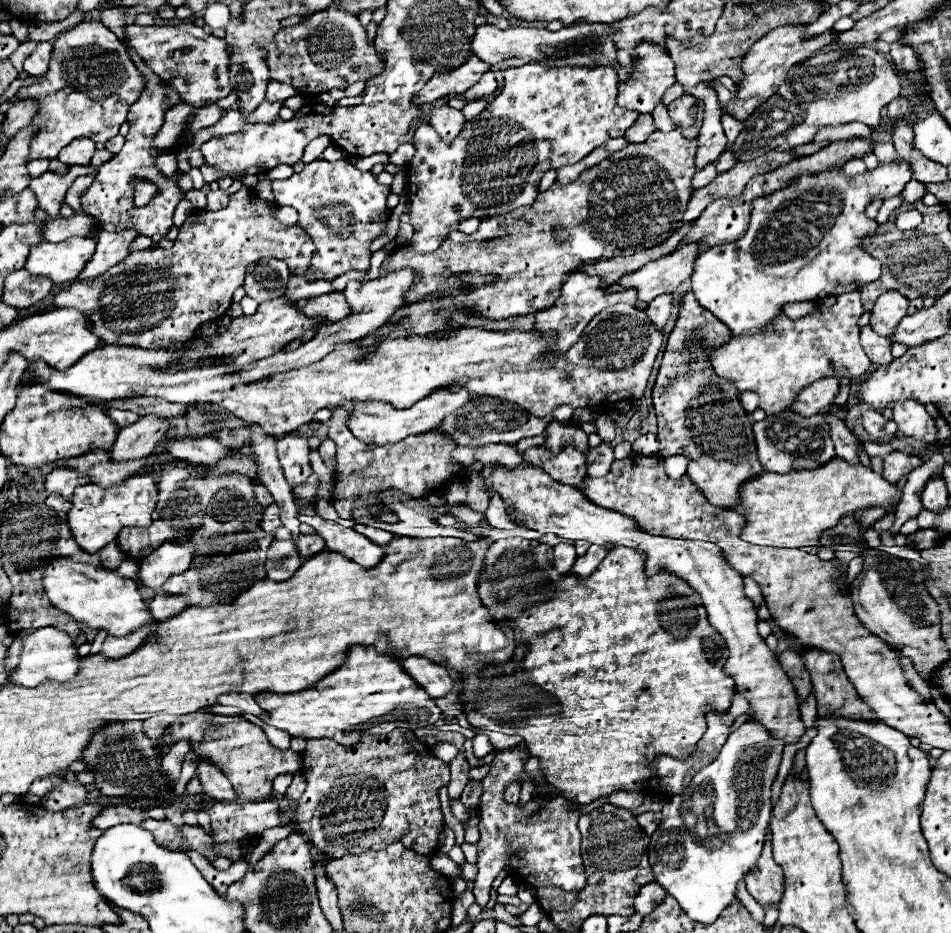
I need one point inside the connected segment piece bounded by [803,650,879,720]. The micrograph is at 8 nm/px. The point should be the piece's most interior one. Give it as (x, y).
(835, 695)

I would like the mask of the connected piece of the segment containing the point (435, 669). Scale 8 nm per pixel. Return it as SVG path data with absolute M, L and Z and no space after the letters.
M411 656L411 658L403 660L401 666L433 698L443 698L453 688L453 678L449 676L447 668L427 660L423 656Z

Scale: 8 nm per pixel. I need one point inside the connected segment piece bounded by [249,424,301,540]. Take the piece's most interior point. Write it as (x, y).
(263, 447)

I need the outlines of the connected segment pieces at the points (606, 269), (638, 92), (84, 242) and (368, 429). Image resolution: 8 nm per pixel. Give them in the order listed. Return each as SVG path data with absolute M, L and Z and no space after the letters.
M683 224L683 228L677 230L677 232L673 232L663 244L653 246L653 248L649 248L649 250L637 252L637 254L627 256L627 258L611 258L611 260L599 260L599 262L595 262L595 264L583 264L583 266L579 266L577 270L587 272L589 276L599 276L599 278L603 280L603 288L607 288L607 286L615 284L621 276L639 270L639 268L645 266L647 262L659 260L659 258L671 254L671 252L679 246L679 242L683 240L683 236L687 234L689 228L691 228L691 224Z
M639 44L639 48L635 48L633 62L635 72L625 82L619 84L617 104L627 110L649 114L661 102L665 90L675 84L675 62L671 60L667 48L659 48L659 44Z
M67 238L59 244L43 242L31 248L25 262L25 270L31 274L47 276L55 284L65 284L75 280L93 256L97 246L95 238Z
M455 388L455 390L435 390L431 396L425 396L423 400L415 402L407 410L395 410L391 404L385 402L367 402L367 404L355 404L349 412L347 428L353 432L355 438L367 444L383 446L383 444L395 444L401 442L403 438L411 434L425 434L431 432L435 426L443 422L447 414L453 414L461 406L469 402L469 392L465 388Z

